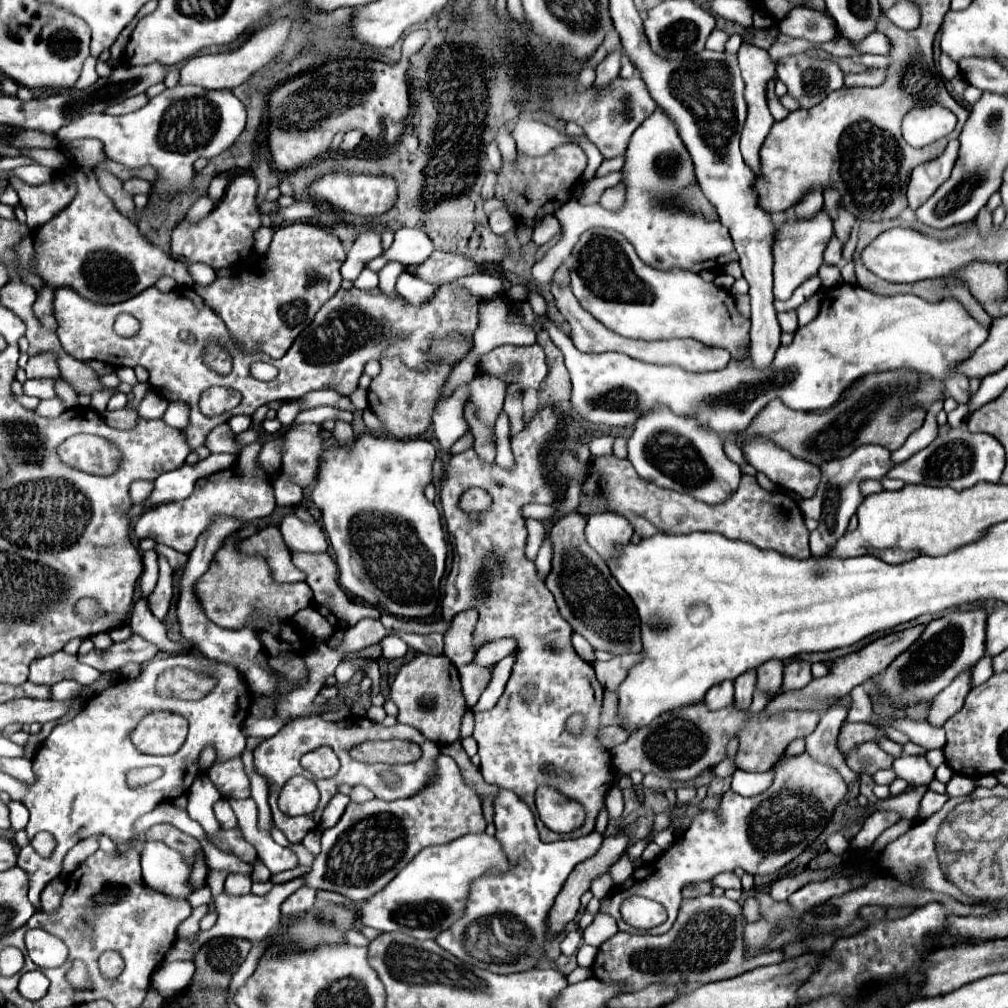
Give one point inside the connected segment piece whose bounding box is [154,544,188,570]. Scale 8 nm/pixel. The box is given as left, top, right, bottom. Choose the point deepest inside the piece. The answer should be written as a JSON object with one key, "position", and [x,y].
{"position":[177,560]}

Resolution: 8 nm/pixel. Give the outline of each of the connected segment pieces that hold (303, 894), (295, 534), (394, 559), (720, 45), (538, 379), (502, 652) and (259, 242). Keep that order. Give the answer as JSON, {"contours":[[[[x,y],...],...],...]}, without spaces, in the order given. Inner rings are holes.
{"contours":[[[[302,886],[300,890],[296,890],[292,896],[288,896],[280,910],[282,910],[282,916],[292,916],[292,914],[300,914],[300,912],[308,912],[314,908],[314,900],[316,900],[316,890],[314,888],[308,888],[308,886]]],[[[288,514],[282,524],[280,532],[284,536],[284,542],[292,552],[326,552],[328,540],[318,524],[304,524],[298,520],[296,514]]],[[[366,432],[354,440],[350,450],[330,446],[322,452],[316,486],[312,490],[312,500],[322,510],[326,536],[336,552],[340,584],[368,604],[406,620],[424,618],[434,612],[438,604],[440,578],[446,568],[448,546],[440,512],[424,496],[426,486],[432,482],[434,458],[436,448],[428,440],[396,440]]],[[[714,30],[708,40],[706,40],[706,48],[710,50],[716,50],[716,52],[724,52],[724,44],[728,40],[728,34],[722,32],[722,30]]],[[[532,344],[532,346],[498,346],[492,352],[484,354],[478,358],[476,366],[480,374],[494,376],[494,378],[504,378],[510,374],[514,368],[518,368],[518,376],[510,382],[516,384],[520,392],[524,390],[540,390],[544,378],[546,378],[546,356],[542,346]]],[[[498,640],[498,642],[492,642],[492,644],[484,644],[484,646],[476,652],[474,662],[476,662],[478,666],[490,668],[490,666],[498,664],[498,662],[506,656],[506,646],[508,646],[508,648],[514,648],[514,640]]],[[[262,226],[262,228],[256,230],[256,232],[258,232],[258,234],[256,234],[256,252],[258,252],[260,256],[266,256],[268,246],[270,246],[272,236],[274,236],[274,228],[270,228],[270,226]]]]}

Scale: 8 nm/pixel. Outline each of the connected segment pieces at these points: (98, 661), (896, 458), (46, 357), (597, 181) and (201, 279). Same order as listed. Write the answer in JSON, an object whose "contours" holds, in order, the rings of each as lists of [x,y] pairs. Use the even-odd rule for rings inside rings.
{"contours":[[[[132,636],[124,642],[112,644],[108,650],[94,648],[86,656],[78,656],[78,660],[82,660],[84,664],[88,664],[100,672],[114,672],[114,670],[120,670],[128,662],[144,664],[144,662],[152,660],[156,654],[158,654],[158,648],[154,644],[142,640],[140,636]]],[[[943,395],[928,408],[922,428],[920,428],[918,432],[914,432],[914,434],[912,434],[912,436],[906,440],[906,444],[904,444],[900,450],[896,450],[896,452],[892,454],[892,462],[894,462],[894,464],[904,462],[906,458],[910,458],[910,454],[916,454],[918,450],[922,450],[924,446],[928,446],[928,444],[930,444],[930,442],[937,437],[938,424],[936,417],[938,410],[943,409],[945,399],[946,396]]],[[[34,354],[26,364],[28,378],[58,378],[58,354]]],[[[612,172],[612,174],[608,174],[608,176],[602,176],[602,178],[592,178],[590,182],[586,182],[584,184],[584,190],[582,190],[582,198],[578,200],[580,204],[596,204],[598,200],[600,200],[600,196],[602,196],[602,192],[606,190],[606,188],[610,188],[610,186],[614,186],[614,184],[618,184],[620,182],[620,178],[622,178],[622,174],[620,172]]],[[[184,262],[184,264],[188,266],[188,270],[190,270],[192,278],[194,278],[194,284],[208,286],[208,284],[212,284],[212,282],[216,280],[216,272],[214,272],[210,266],[206,266],[206,264],[196,264],[196,262]]]]}

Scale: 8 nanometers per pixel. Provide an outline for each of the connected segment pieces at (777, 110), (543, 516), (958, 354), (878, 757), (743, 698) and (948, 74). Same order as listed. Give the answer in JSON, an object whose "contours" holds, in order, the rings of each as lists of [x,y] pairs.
{"contours":[[[[772,82],[768,84],[768,106],[770,106],[770,112],[772,112],[774,120],[784,120],[784,118],[790,114],[790,112],[780,104],[778,96],[774,94],[774,84],[772,84]]],[[[526,504],[522,508],[524,518],[536,518],[536,520],[548,520],[552,518],[552,506],[542,506],[542,504]]],[[[840,284],[834,288],[822,290],[820,300],[820,312],[818,316],[806,324],[804,328],[798,328],[794,334],[794,342],[790,346],[780,346],[776,352],[774,364],[766,372],[758,372],[750,366],[748,360],[734,362],[724,370],[718,372],[704,372],[704,374],[692,374],[678,366],[656,366],[646,364],[640,360],[634,360],[626,354],[606,352],[606,354],[584,354],[574,350],[572,340],[558,330],[550,320],[544,322],[544,330],[548,330],[552,342],[562,350],[566,358],[566,368],[572,376],[572,398],[570,404],[576,410],[576,414],[592,424],[604,424],[604,426],[628,426],[634,424],[638,416],[652,410],[654,406],[668,406],[672,412],[682,416],[692,416],[700,424],[710,426],[716,432],[730,434],[730,432],[742,432],[750,422],[754,420],[754,414],[762,410],[770,400],[780,398],[786,406],[794,410],[824,410],[830,408],[834,402],[838,402],[840,394],[858,378],[882,372],[882,370],[896,370],[896,368],[912,368],[918,372],[924,372],[936,380],[940,380],[946,386],[946,394],[952,396],[956,402],[966,404],[968,394],[968,380],[966,374],[958,370],[958,364],[970,358],[974,350],[986,342],[988,328],[978,324],[964,306],[954,300],[946,298],[938,304],[930,304],[914,294],[898,294],[898,296],[878,296],[872,294],[860,286],[852,284]]],[[[864,742],[846,756],[846,764],[850,769],[858,774],[870,774],[870,776],[876,774],[878,770],[890,768],[892,762],[894,758],[886,754],[876,742]]],[[[750,670],[742,676],[738,676],[734,680],[734,688],[736,688],[736,696],[734,696],[734,704],[738,706],[738,710],[748,710],[750,702],[752,702],[752,694],[756,688],[756,672]]],[[[946,54],[940,56],[940,72],[946,80],[952,80],[954,76],[958,76],[958,64],[952,58],[946,58]]]]}

